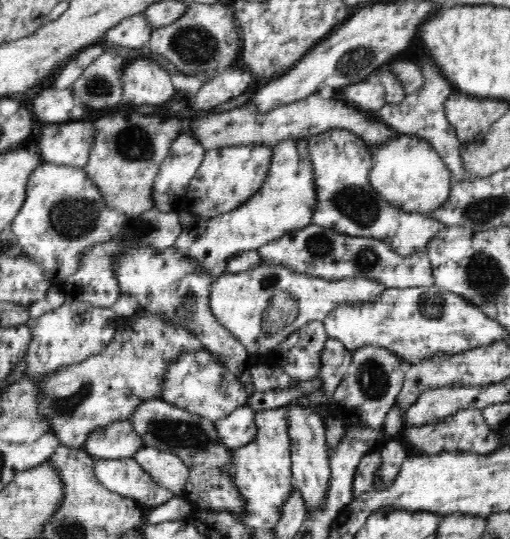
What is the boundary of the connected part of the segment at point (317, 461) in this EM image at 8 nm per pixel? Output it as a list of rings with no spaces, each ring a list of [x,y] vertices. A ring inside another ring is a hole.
[[[297,401],[287,404],[290,458],[292,459],[292,486],[301,491],[307,514],[316,511],[324,501],[330,479],[330,452],[326,445],[324,419],[310,408],[298,406]]]

